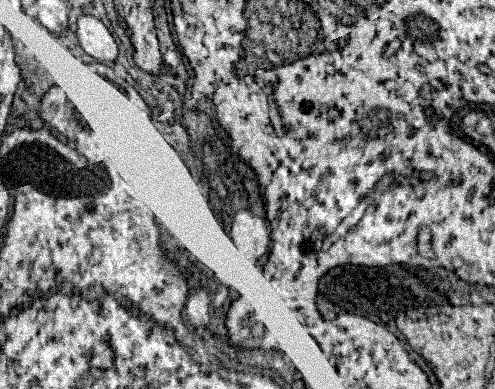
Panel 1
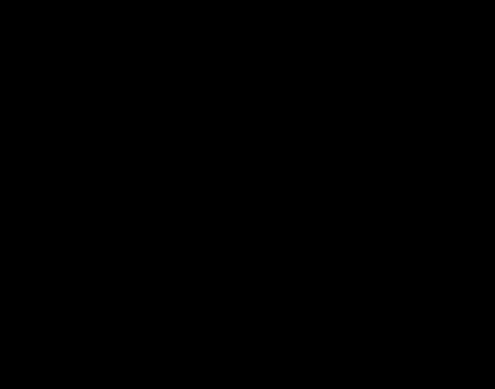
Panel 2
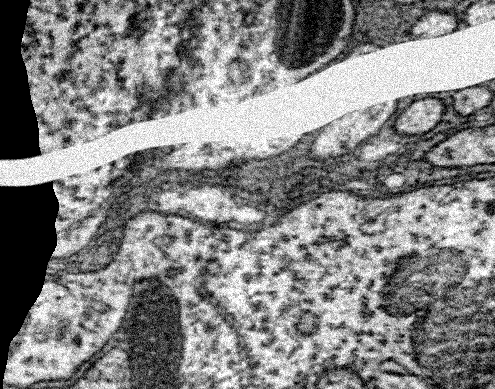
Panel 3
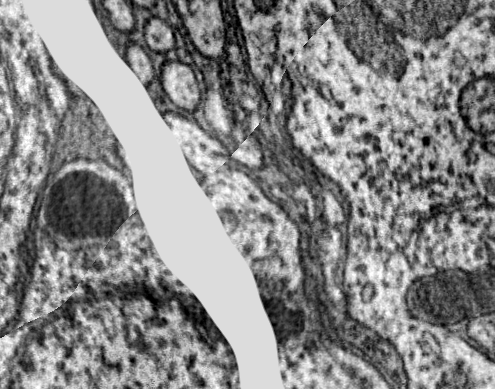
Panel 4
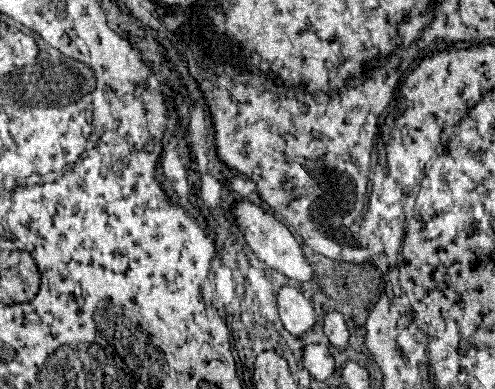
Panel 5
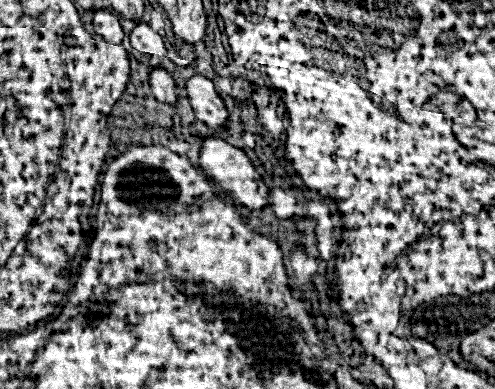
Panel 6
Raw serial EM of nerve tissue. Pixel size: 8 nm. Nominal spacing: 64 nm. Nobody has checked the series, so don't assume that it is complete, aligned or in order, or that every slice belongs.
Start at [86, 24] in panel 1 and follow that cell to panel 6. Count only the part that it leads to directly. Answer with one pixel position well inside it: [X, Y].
[209, 107]

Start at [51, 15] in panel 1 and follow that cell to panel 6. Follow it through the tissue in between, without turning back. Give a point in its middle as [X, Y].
[163, 86]

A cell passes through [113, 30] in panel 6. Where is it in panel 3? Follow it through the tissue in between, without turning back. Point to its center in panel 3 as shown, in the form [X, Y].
[485, 11]

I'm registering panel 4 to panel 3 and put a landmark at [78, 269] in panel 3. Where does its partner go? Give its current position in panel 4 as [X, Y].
[397, 376]

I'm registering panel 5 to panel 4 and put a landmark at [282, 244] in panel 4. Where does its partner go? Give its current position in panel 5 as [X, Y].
[238, 131]

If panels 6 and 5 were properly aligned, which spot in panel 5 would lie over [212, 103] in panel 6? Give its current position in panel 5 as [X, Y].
[278, 301]

